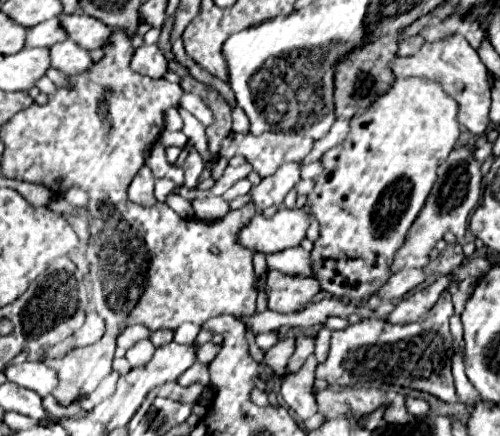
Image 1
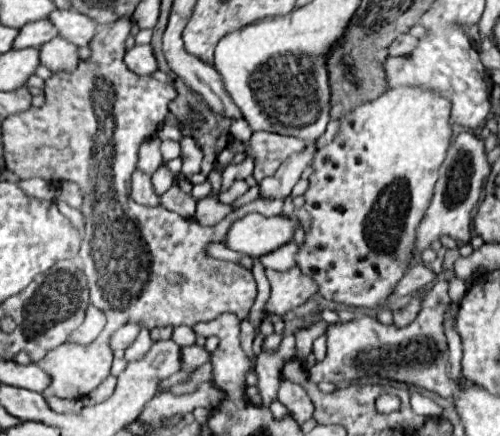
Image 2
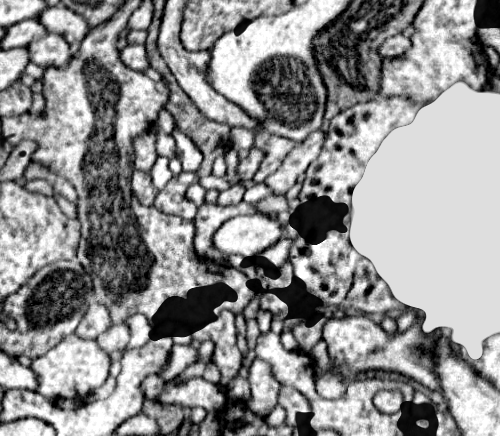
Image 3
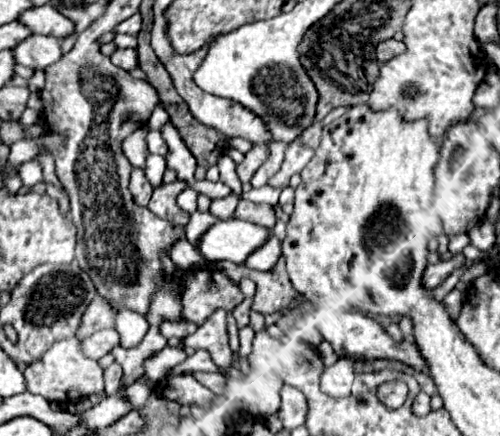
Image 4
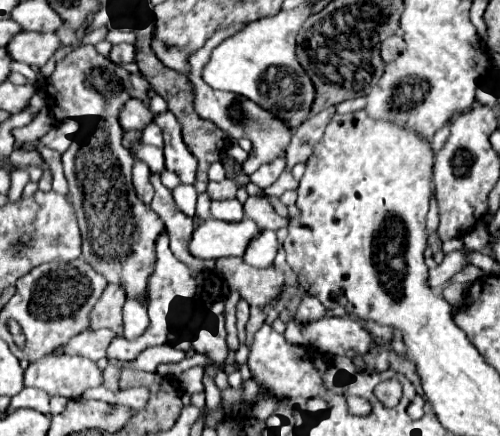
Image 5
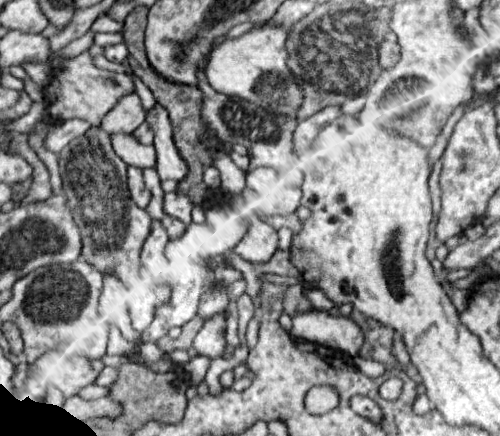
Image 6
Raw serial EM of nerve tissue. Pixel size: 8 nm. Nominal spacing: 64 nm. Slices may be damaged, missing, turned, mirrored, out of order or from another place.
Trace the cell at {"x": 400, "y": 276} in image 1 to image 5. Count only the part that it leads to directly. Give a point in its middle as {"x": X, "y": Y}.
{"x": 453, "y": 262}

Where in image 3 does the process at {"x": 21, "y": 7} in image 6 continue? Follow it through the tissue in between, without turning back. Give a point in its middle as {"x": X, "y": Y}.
{"x": 61, "y": 20}

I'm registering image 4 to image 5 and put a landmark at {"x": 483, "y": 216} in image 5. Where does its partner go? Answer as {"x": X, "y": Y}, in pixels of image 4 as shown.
{"x": 486, "y": 213}

